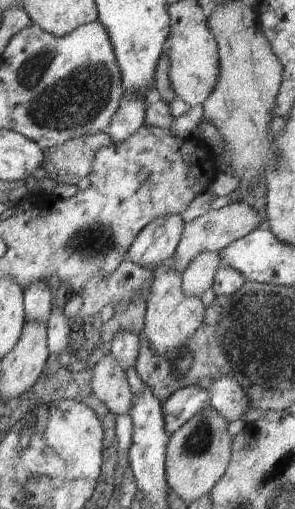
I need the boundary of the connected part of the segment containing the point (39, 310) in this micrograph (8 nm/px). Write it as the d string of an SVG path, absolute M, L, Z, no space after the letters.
M44 280L31 281L23 289L23 302L27 320L46 325L52 309L52 293Z

